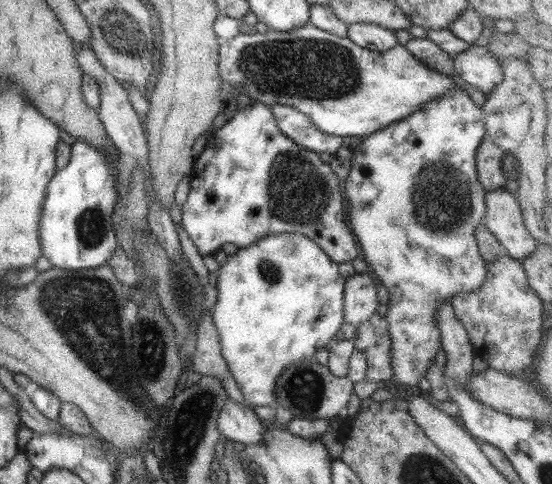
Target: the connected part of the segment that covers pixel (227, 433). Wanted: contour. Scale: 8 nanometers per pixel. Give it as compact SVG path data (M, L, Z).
M229 398L217 417L216 429L221 433L222 439L228 439L236 446L252 446L260 443L268 428L258 420L252 407L234 403Z

